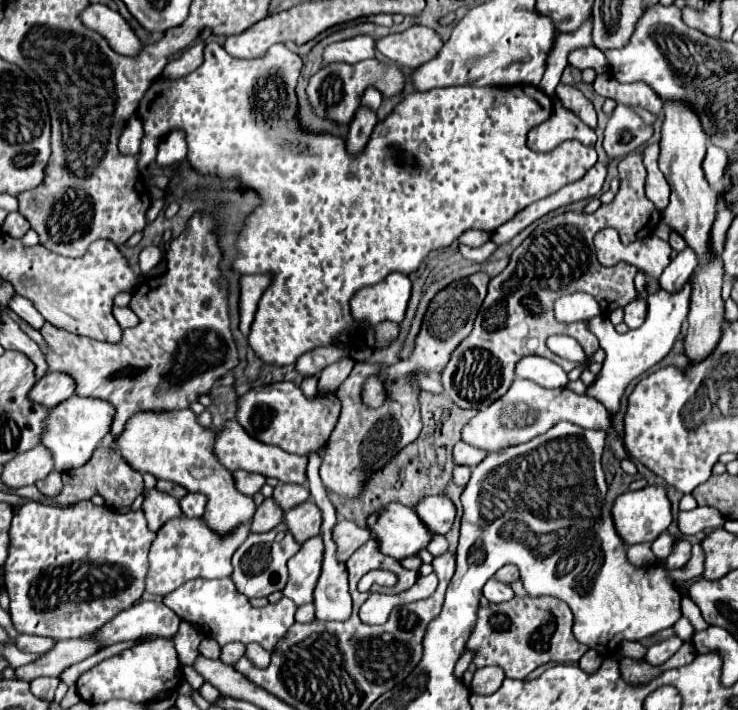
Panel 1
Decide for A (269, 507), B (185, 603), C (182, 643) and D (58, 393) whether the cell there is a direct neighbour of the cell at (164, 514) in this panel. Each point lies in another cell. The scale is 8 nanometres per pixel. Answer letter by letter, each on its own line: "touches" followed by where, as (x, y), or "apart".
A: apart
B: apart
C: apart
D: apart

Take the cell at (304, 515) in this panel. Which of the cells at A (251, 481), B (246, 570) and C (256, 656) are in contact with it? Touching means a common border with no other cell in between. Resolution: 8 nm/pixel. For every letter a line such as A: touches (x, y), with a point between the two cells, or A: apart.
A: apart
B: touches (291, 532)
C: apart

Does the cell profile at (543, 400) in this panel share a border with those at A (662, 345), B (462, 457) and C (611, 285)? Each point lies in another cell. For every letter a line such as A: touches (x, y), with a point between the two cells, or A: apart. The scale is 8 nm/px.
A: touches (600, 404)
B: touches (474, 446)
C: touches (499, 397)

